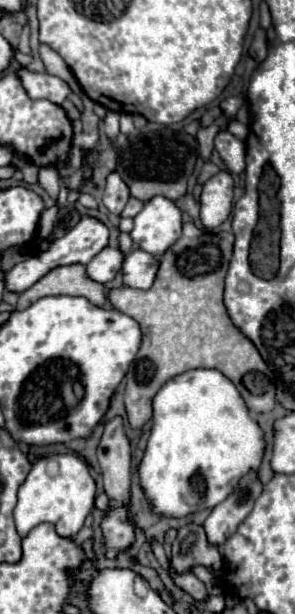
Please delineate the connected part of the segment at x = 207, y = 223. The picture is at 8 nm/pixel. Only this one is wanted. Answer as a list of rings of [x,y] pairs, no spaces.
[[[227,171],[213,175],[201,193],[201,223],[205,229],[219,227],[233,209],[233,179]]]

